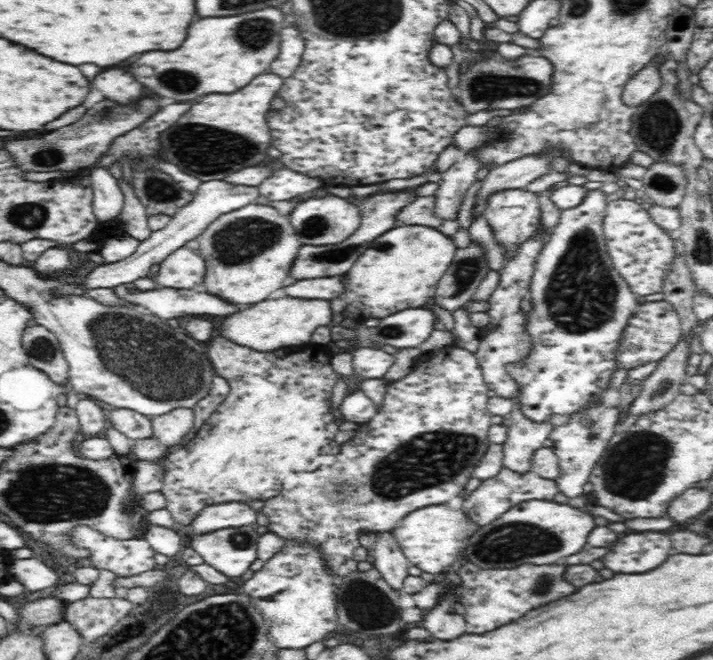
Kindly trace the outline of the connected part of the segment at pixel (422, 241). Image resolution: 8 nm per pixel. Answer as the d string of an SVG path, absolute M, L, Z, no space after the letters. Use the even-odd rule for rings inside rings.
M397 225L376 236L365 252L340 276L341 292L330 298L330 326L348 319L384 318L395 312L426 305L436 285L454 259L457 246L438 229L420 225Z

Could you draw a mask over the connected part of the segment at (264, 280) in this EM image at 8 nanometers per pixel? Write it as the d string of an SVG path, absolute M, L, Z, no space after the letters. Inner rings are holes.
M258 203L247 204L237 210L220 214L212 224L208 224L208 228L205 228L196 240L206 264L207 275L193 288L194 291L216 295L216 298L227 306L240 308L252 306L278 294L280 289L289 282L290 262L296 259L298 250L302 246L289 215L278 213L278 210L270 204Z

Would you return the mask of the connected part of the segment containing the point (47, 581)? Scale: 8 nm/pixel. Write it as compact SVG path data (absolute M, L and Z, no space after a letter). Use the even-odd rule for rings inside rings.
M34 557L12 560L8 570L13 580L20 582L31 592L50 588L58 582L56 570L52 570L50 566Z

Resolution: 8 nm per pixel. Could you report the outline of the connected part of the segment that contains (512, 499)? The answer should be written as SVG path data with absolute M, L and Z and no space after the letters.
M502 467L496 476L482 481L478 488L465 497L461 510L464 510L468 518L474 519L481 527L491 523L493 519L497 519L501 514L521 502L526 502L527 500L552 500L558 492L560 492L560 489L555 480L542 478L531 470L518 473Z

